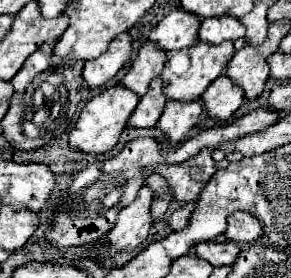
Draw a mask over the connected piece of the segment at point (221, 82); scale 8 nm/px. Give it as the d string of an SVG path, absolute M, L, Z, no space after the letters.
M221 75L203 93L203 103L211 119L227 123L231 115L241 107L243 93L239 93L239 89L235 89L235 85L231 85L231 81L227 81L227 77Z

